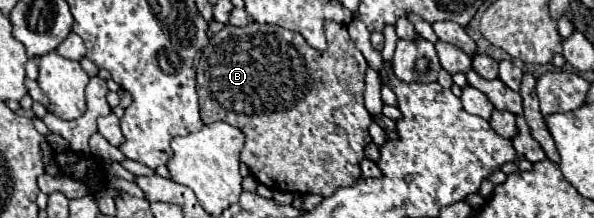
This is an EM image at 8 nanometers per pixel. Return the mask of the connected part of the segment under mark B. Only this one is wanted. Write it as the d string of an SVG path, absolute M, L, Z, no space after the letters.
M325 21L326 51L312 49L300 33L266 23L248 23L246 27L226 25L202 49L196 69L196 87L200 97L200 117L204 125L224 121L238 127L246 141L240 151L240 161L248 165L250 175L272 191L286 193L318 193L334 195L338 187L354 185L360 177L364 147L370 143L368 127L372 115L364 107L364 73L366 59L352 45L344 25Z

